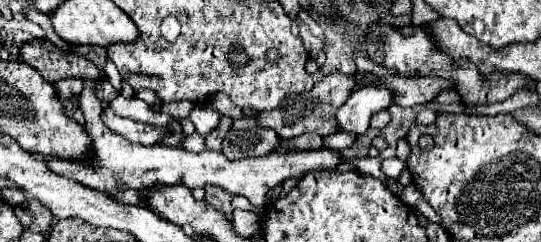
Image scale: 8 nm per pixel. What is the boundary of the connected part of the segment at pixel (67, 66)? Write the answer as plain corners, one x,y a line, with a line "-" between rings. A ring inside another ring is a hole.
31,40
19,46
21,62
33,66
47,82
55,84
61,78
81,78
81,80
103,80
105,74
87,58
75,56
71,52
59,50
49,40

